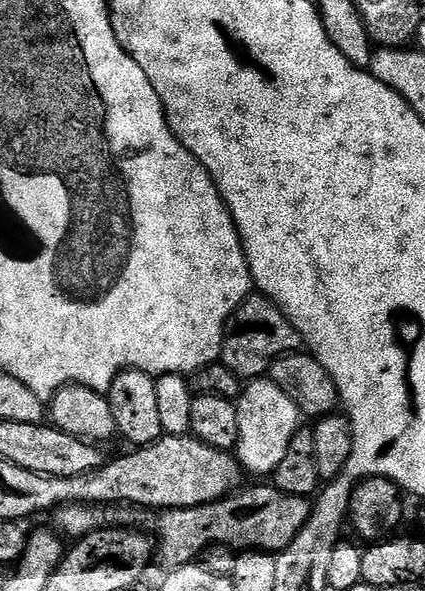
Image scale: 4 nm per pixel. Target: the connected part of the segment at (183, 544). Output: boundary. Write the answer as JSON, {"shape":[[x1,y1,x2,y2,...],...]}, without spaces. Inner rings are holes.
{"shape":[[269,483,245,488,238,488,217,501,158,512,155,549,159,557,161,553,169,567,180,567,196,562,208,545,227,545,238,551,260,551,274,555,287,548,307,523,310,498,287,495]]}

